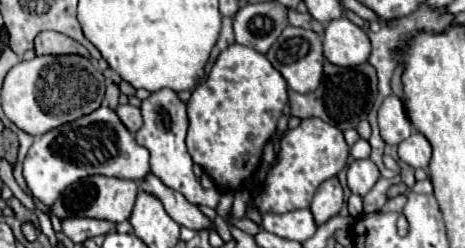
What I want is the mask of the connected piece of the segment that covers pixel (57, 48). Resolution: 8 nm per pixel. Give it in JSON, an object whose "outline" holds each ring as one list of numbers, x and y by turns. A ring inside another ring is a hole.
{"outline":[[40,32,36,36,36,54,44,56,44,54,54,54,54,56,62,56,62,54,76,54,76,56,84,56,90,60,88,50,78,44,76,40,60,34,60,32]]}

